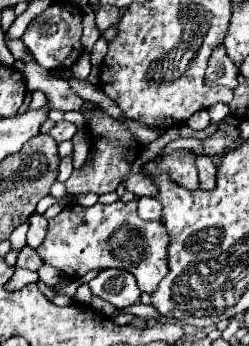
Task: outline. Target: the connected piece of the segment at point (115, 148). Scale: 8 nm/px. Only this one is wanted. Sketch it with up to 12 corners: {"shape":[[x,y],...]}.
{"shape":[[105,112],[89,122],[93,162],[69,194],[115,192],[140,156],[133,134]]}

